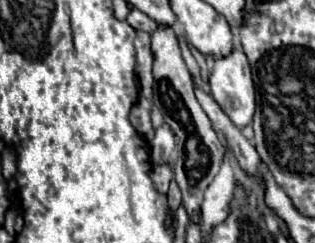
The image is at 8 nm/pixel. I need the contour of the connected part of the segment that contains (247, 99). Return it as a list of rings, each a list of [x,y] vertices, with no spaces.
[[[233,50],[229,56],[215,58],[209,84],[211,96],[237,128],[253,120],[255,86],[245,52]]]

